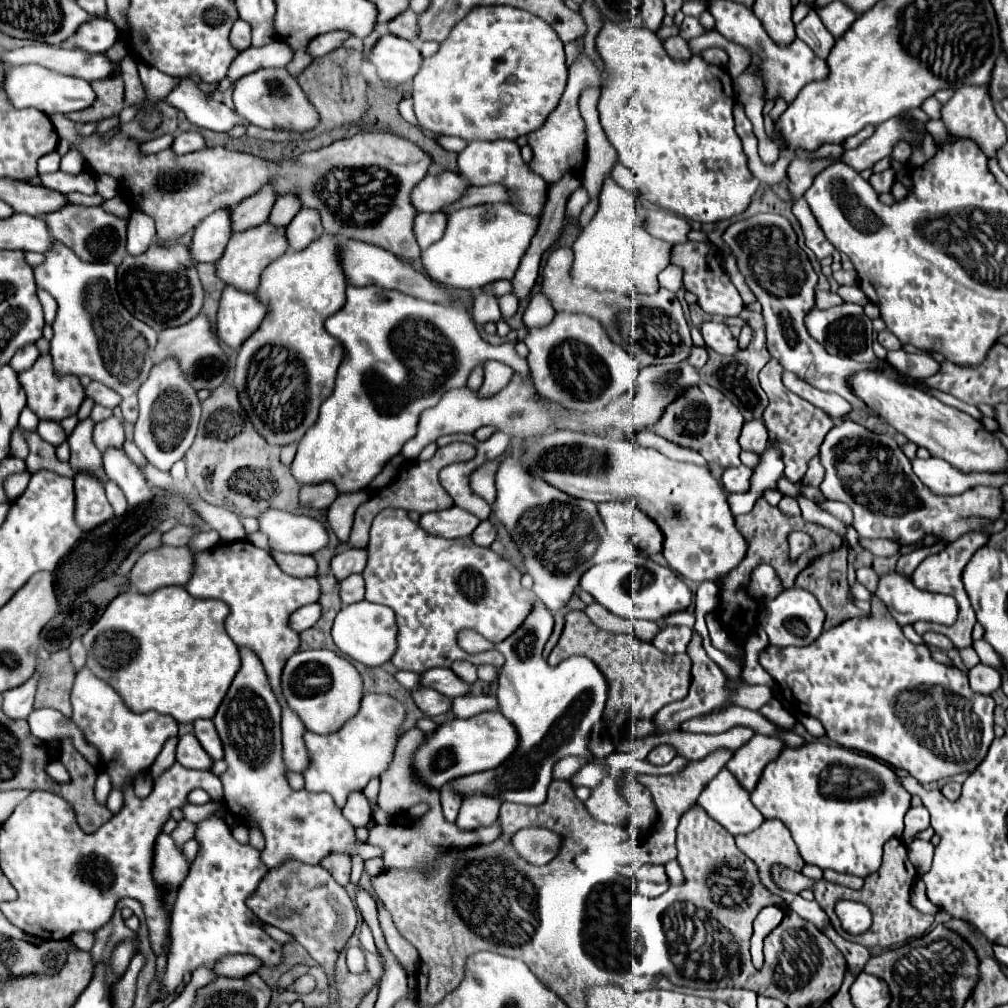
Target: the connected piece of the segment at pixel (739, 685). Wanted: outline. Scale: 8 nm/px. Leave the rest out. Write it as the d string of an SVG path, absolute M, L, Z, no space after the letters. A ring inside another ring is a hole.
M694 631L692 637L692 643L688 645L688 655L692 659L692 681L690 681L690 693L686 699L682 701L674 701L666 707L662 707L656 715L654 715L654 735L662 735L662 733L674 733L679 729L681 723L686 720L696 717L696 715L702 715L702 713L708 713L716 707L724 707L724 705L730 705L732 703L735 706L741 706L750 711L759 711L760 707L772 699L772 689L766 687L766 685L748 685L744 683L741 678L737 681L730 681L724 671L706 655L704 647L702 647L702 641L698 637L698 633Z

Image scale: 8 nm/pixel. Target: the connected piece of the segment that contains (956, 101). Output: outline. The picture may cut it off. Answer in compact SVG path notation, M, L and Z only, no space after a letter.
M990 85L986 87L960 87L954 97L942 107L942 121L950 129L950 133L958 137L968 137L988 155L996 157L994 151L998 151L1006 143L1006 129L1004 123L996 117L994 103L990 97Z

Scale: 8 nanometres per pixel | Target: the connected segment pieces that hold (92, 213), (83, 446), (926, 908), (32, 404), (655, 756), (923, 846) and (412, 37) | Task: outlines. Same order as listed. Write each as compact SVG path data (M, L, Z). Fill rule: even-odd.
M66 205L60 211L48 213L46 223L56 241L70 247L84 261L102 261L120 265L126 255L126 225L128 219L106 213L102 207L84 207L84 205Z
M84 419L76 425L72 435L68 437L70 443L70 465L74 471L88 471L94 473L100 479L106 479L106 473L102 469L102 453L92 441L94 421Z
M920 879L914 883L914 889L912 889L912 905L914 905L918 911L930 913L930 915L934 915L936 911L940 911L936 905L932 905L932 903L928 901L928 897L926 897L926 887L924 887L924 883L922 883Z
M40 355L38 361L20 373L20 383L28 395L28 407L38 415L38 419L52 419L52 421L62 421L64 417L76 415L78 407L84 401L84 387L80 385L80 379L74 375L66 377L56 377L52 373L52 359L50 355Z
M656 745L650 755L648 755L648 761L654 763L654 765L666 765L670 763L672 759L676 757L676 749L672 745Z
M916 839L912 845L908 845L908 857L920 873L926 873L930 869L932 855L934 855L934 845L930 841Z
M406 9L402 11L398 17L390 19L386 23L388 31L392 35L398 35L402 39L408 39L408 41L418 41L418 25L416 25L416 13L412 9Z

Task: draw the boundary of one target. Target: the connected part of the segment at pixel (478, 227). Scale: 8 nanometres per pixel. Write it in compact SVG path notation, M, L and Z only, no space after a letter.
M510 203L462 207L462 211L454 211L454 215L450 215L446 235L422 251L422 263L430 279L452 289L478 289L498 279L512 279L518 269L518 263L522 261L522 255L526 253L526 247L530 245L530 239L536 235L536 229L538 229L538 219L518 211Z

